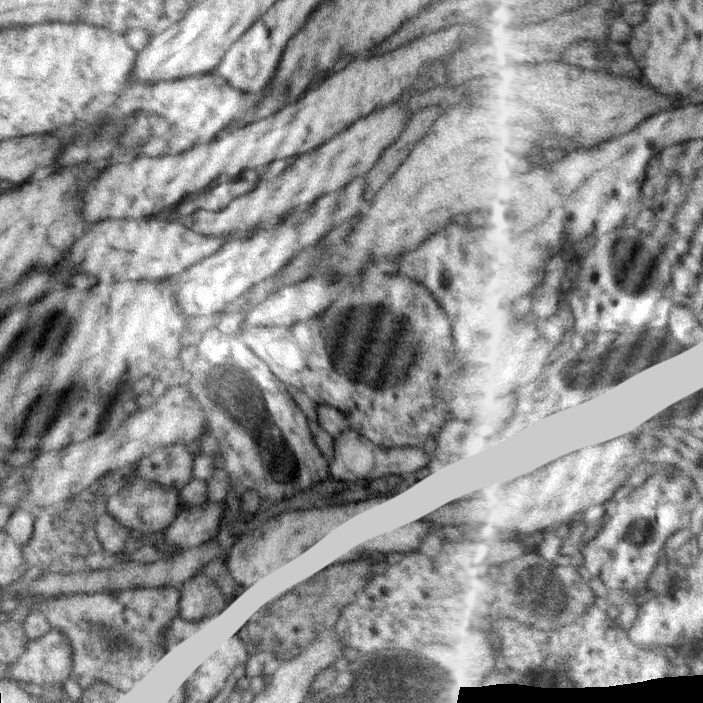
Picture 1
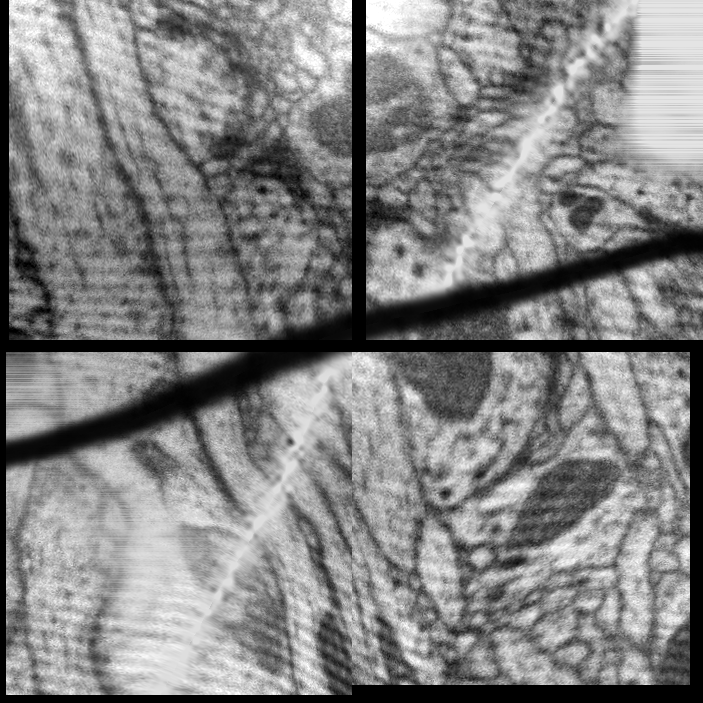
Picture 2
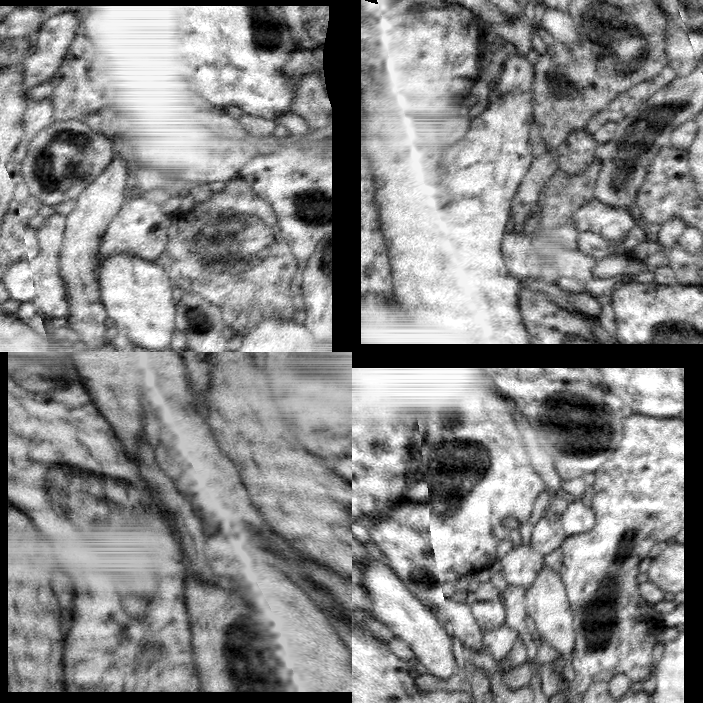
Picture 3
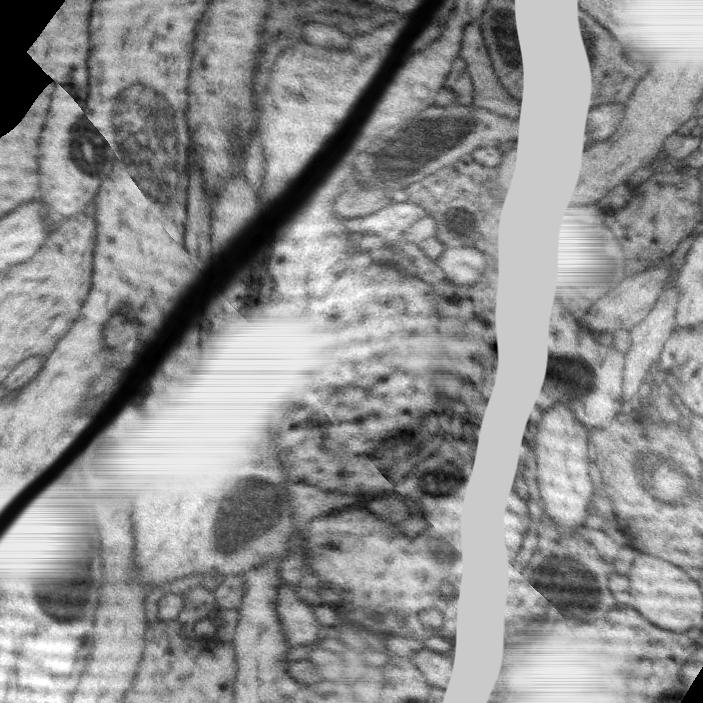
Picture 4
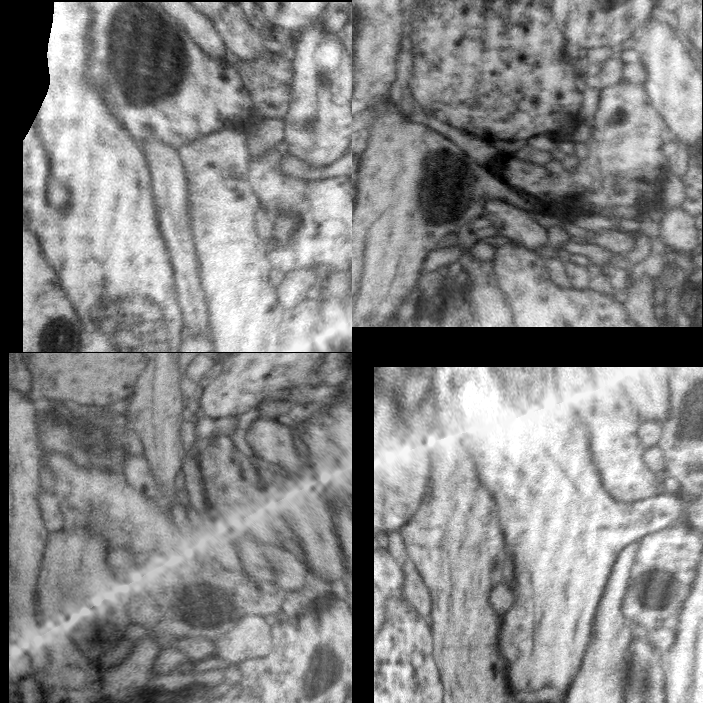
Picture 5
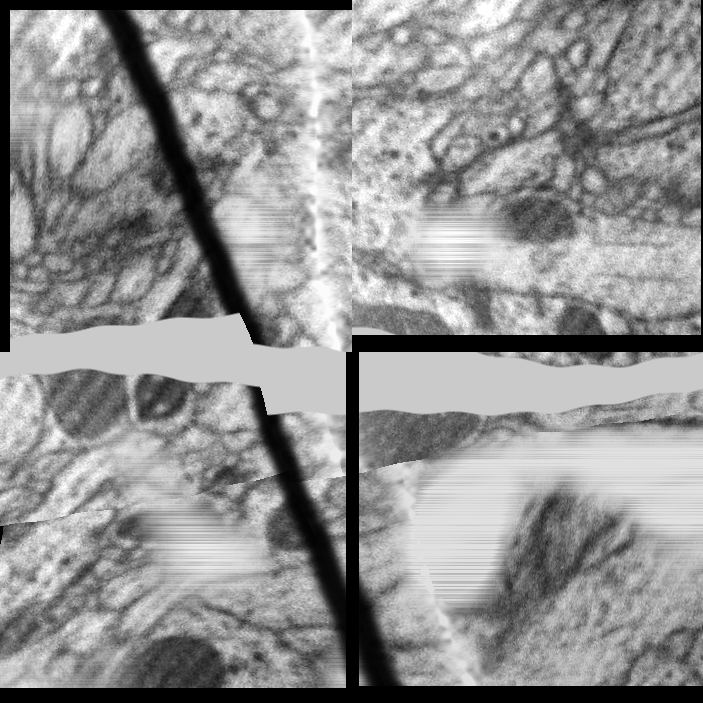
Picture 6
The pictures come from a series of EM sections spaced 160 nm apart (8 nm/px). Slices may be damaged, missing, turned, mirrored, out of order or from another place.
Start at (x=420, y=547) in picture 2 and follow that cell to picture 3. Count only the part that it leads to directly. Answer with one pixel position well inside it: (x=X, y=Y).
(x=408, y=617)

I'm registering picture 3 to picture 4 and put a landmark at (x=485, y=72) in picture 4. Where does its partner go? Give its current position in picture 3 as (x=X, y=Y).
(x=617, y=77)

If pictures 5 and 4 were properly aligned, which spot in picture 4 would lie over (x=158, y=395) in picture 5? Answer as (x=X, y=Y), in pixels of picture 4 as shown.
(x=681, y=92)

